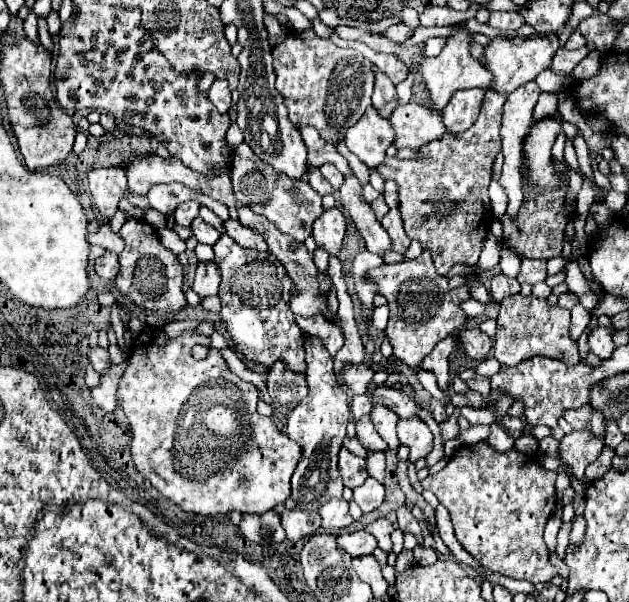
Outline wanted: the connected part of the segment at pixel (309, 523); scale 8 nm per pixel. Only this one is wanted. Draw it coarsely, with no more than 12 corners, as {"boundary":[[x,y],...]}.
{"boundary":[[317,510],[281,512],[281,524],[291,542],[319,530]]}

